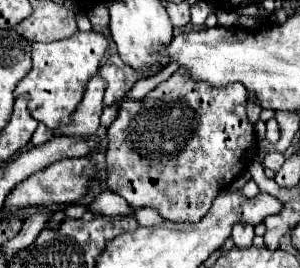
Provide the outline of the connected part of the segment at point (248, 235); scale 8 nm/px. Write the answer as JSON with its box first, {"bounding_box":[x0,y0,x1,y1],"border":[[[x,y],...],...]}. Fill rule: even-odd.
{"bounding_box":[231,225,253,249],"border":[[[235,225],[233,227],[233,233],[231,233],[231,239],[235,243],[235,247],[239,249],[247,249],[253,245],[253,225]]]}

